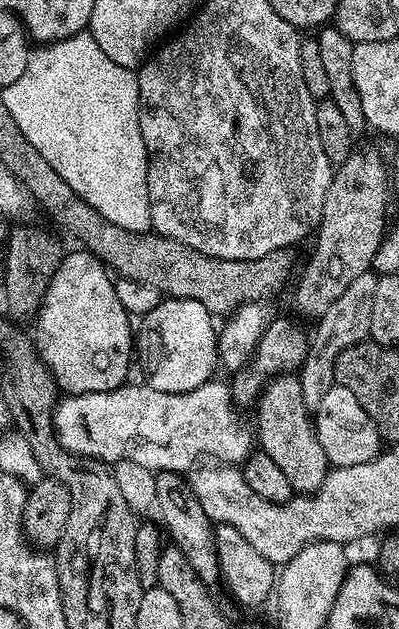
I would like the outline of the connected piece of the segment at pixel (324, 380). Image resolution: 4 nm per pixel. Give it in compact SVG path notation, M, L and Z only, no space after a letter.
M373 270L365 271L356 277L356 281L352 281L352 285L348 285L348 289L344 289L344 294L335 303L328 305L326 312L317 320L318 328L312 331L310 346L305 350L302 366L297 372L304 389L304 401L311 409L317 409L324 393L336 385L336 357L340 357L346 347L367 342L372 325L372 296L376 293L377 280L378 275Z

